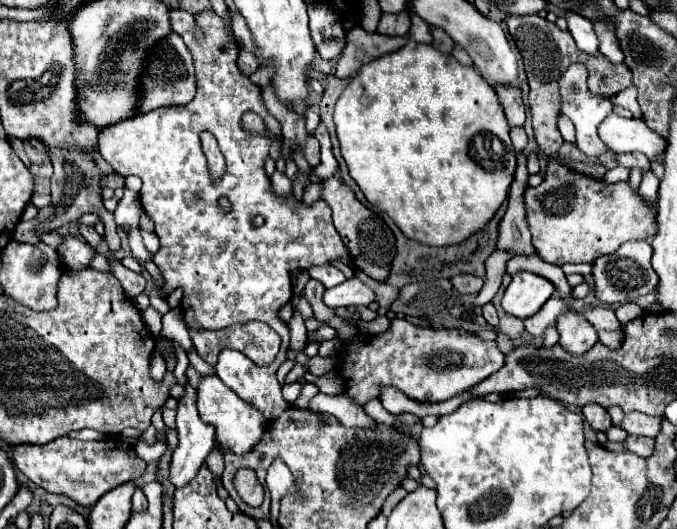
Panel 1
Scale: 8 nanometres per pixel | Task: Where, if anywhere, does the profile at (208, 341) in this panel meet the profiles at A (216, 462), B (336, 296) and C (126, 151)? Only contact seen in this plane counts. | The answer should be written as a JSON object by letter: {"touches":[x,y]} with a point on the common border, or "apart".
{"A":"apart","B":"apart","C":{"touches":[204,329]}}

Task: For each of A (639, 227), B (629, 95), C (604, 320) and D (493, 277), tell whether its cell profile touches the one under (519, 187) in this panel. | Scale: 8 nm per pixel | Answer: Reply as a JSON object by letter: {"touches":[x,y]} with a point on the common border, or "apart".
{"A":{"touches":[526,222]},"B":"apart","C":"apart","D":{"touches":[505,250]}}

